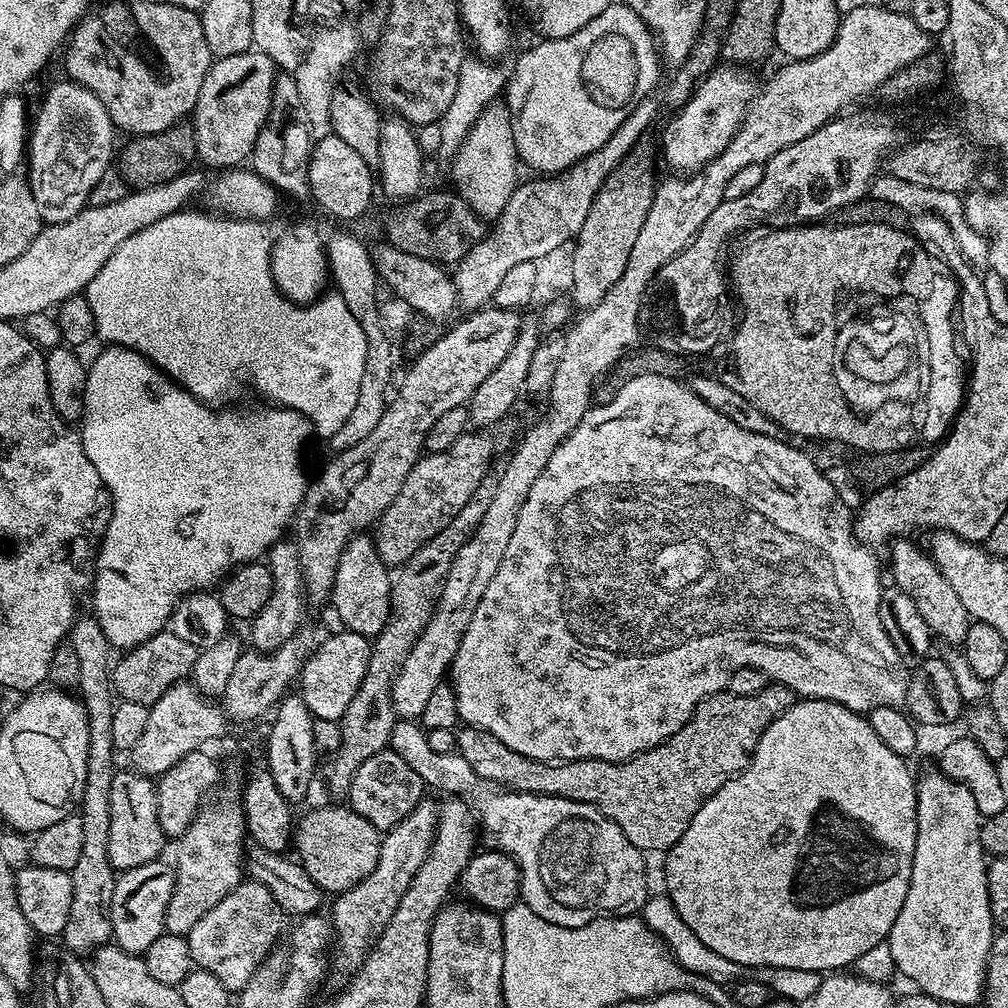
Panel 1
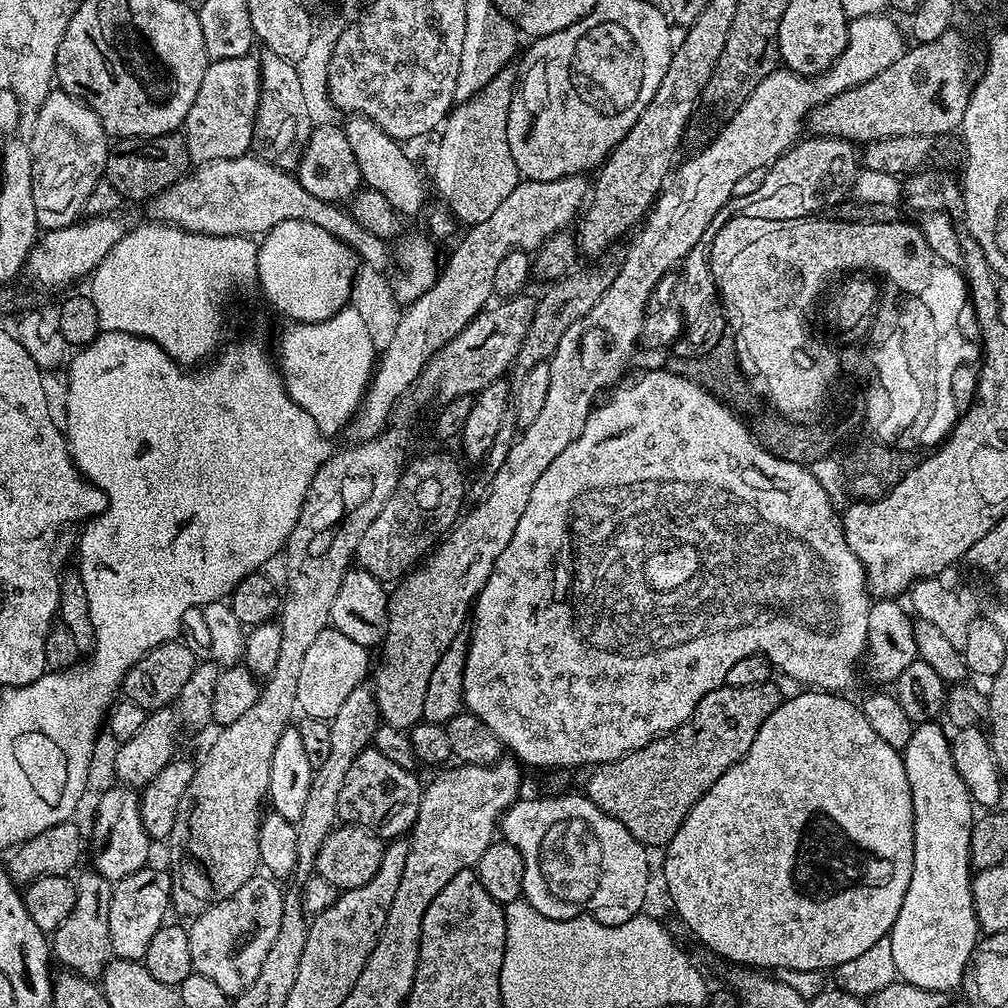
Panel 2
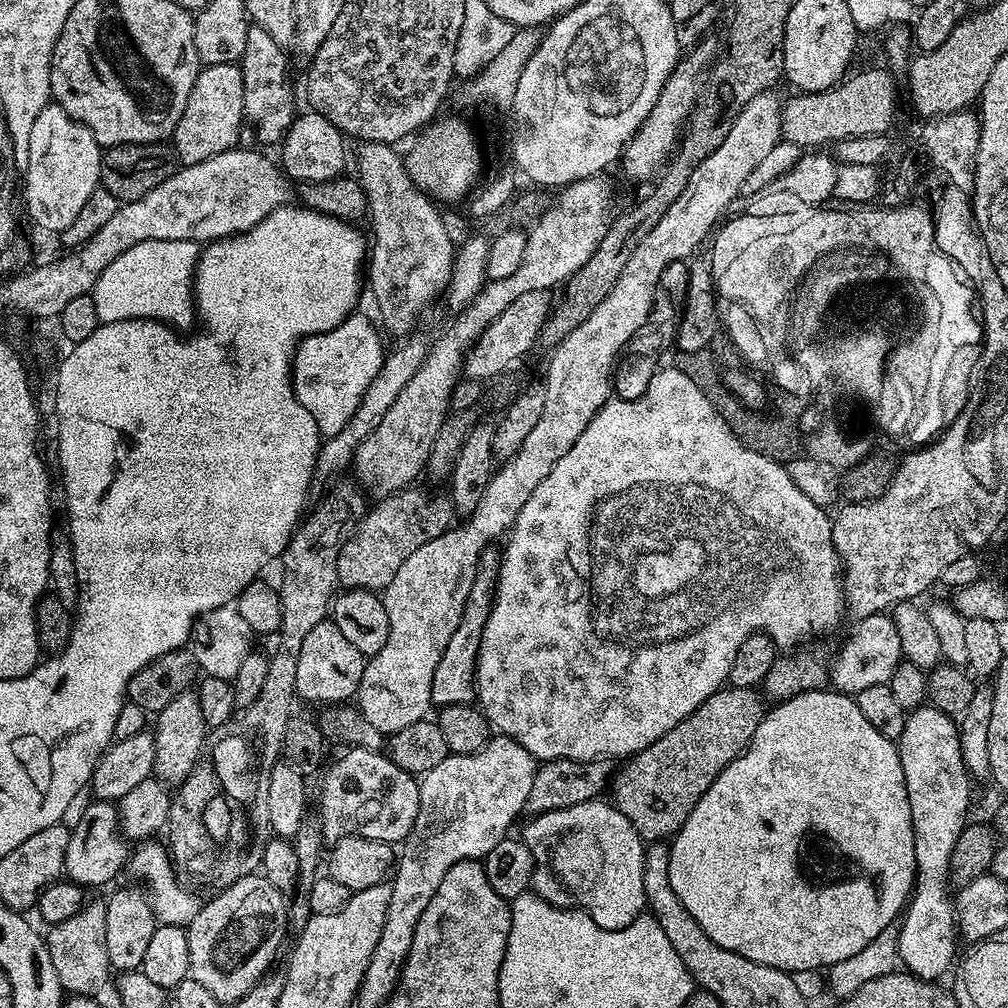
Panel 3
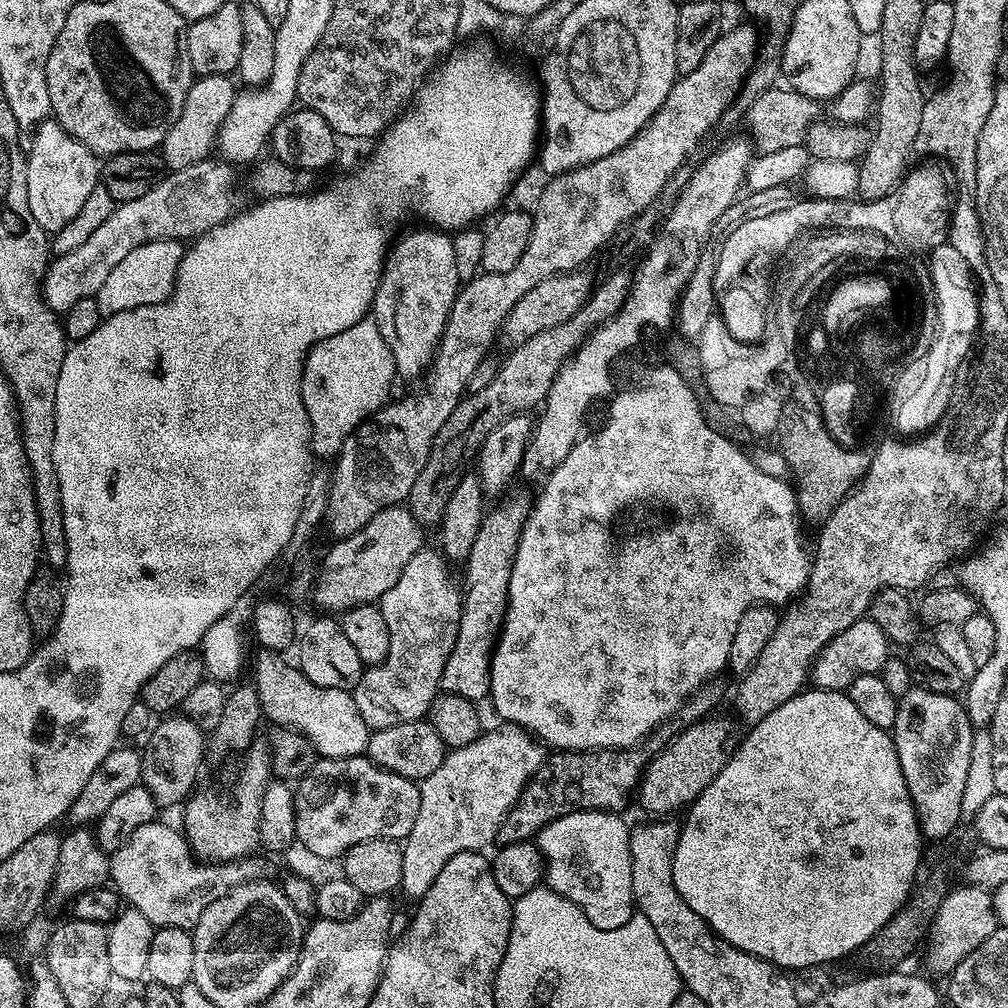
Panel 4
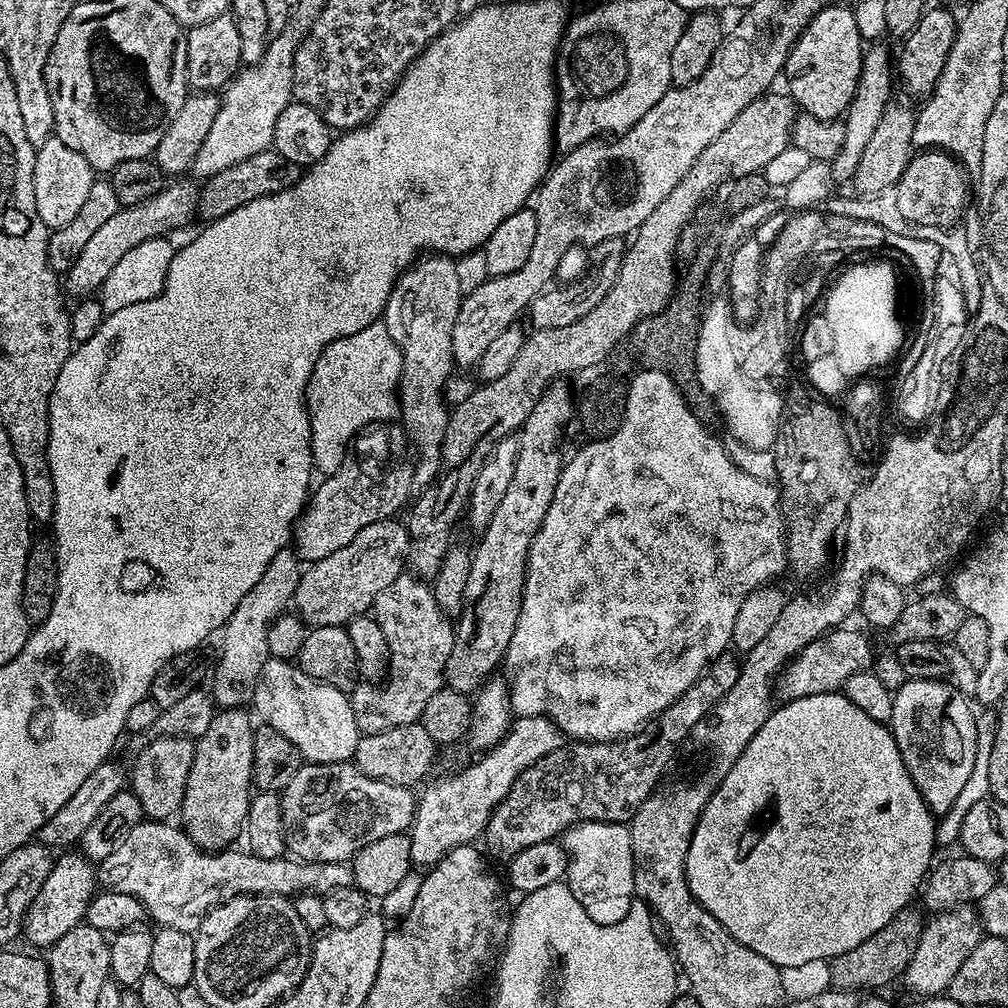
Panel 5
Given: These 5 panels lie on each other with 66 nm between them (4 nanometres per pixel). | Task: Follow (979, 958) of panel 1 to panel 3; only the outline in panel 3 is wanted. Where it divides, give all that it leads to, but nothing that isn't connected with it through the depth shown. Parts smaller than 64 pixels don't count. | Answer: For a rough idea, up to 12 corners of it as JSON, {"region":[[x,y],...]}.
{"region":[[931,706],[898,741],[916,883],[899,963],[939,981],[957,959],[948,867],[972,788],[959,727]]}

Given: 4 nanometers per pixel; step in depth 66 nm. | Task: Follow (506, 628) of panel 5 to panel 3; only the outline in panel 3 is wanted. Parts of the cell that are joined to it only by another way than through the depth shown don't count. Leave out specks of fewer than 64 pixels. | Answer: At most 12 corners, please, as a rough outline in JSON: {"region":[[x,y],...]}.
{"region":[[480,555],[460,625],[430,682],[437,709],[476,699],[478,646],[500,571]]}

